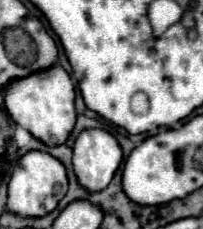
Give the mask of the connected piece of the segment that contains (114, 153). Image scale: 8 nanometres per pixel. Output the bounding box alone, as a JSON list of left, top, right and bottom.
[74,129,122,191]

